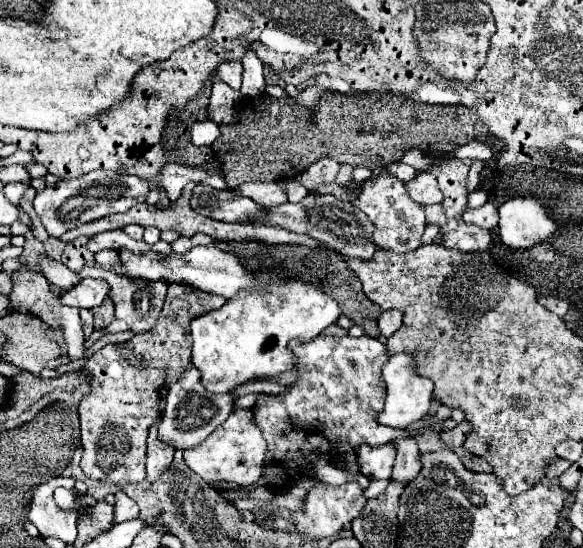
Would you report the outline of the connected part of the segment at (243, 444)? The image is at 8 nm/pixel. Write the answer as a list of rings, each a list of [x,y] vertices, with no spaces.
[[[236,409],[200,445],[183,451],[183,459],[192,471],[202,476],[202,479],[208,483],[222,481],[246,489],[246,487],[254,487],[262,479],[266,449],[268,443],[264,441],[262,431],[252,419],[252,409]]]

